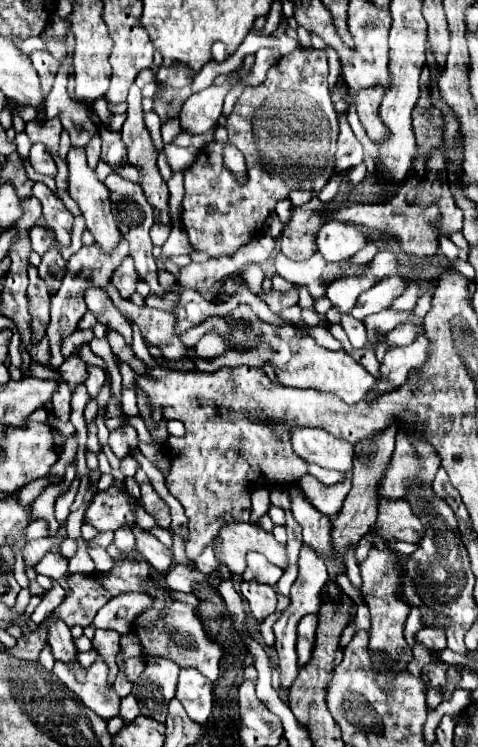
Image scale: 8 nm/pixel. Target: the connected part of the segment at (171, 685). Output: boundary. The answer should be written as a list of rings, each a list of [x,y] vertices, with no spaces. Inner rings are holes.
[[[164,657],[146,659],[146,669],[132,687],[132,695],[136,697],[138,706],[142,707],[142,715],[148,715],[148,709],[152,707],[152,715],[158,721],[166,719],[166,701],[174,697],[178,671],[180,667],[172,659],[164,659]],[[154,699],[156,705],[148,705]]]

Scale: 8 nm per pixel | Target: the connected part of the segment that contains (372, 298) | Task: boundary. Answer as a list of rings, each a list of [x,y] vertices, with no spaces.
[[[386,277],[386,279],[378,281],[372,289],[364,291],[358,297],[358,301],[356,301],[356,305],[354,305],[350,315],[356,317],[356,319],[364,319],[364,317],[368,317],[372,313],[388,309],[392,305],[392,301],[406,291],[406,287],[408,285],[406,285],[404,279],[400,279],[400,277]]]

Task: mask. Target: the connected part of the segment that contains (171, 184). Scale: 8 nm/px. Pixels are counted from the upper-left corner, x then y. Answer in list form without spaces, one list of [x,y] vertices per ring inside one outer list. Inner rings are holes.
[[[172,173],[170,181],[166,183],[170,189],[170,197],[168,203],[182,203],[182,195],[184,195],[184,187],[182,187],[182,173]]]

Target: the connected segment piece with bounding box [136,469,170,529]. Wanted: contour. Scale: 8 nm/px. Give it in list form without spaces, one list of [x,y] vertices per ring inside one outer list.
[[[142,469],[136,473],[136,481],[140,483],[140,489],[142,489],[140,501],[142,501],[144,509],[146,509],[146,513],[150,513],[162,529],[170,529],[170,509],[158,497],[158,493],[152,489],[152,485],[150,485],[150,481],[148,481],[148,477],[146,477],[146,473]]]

